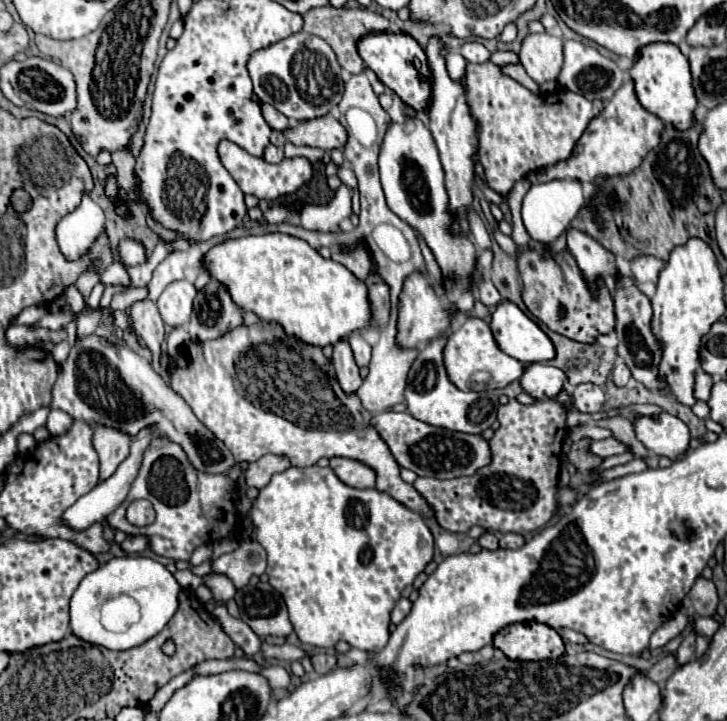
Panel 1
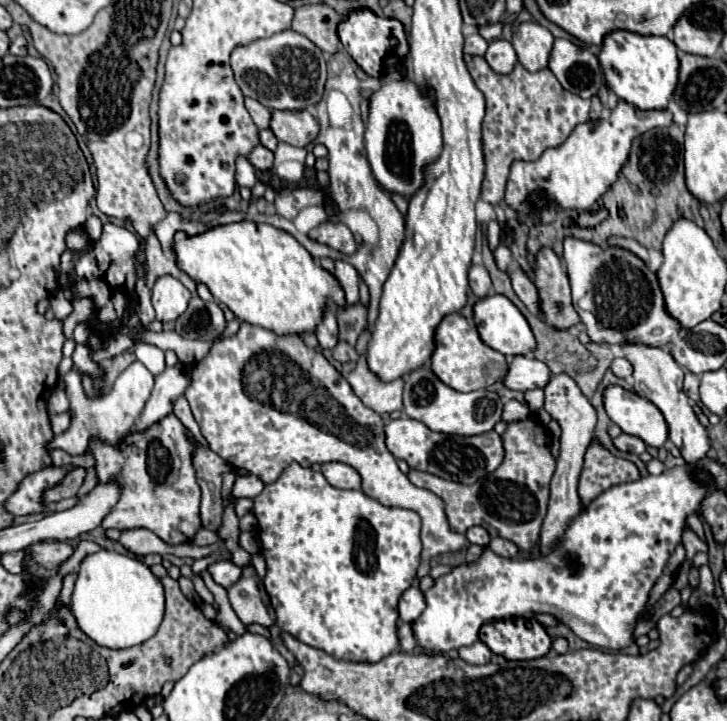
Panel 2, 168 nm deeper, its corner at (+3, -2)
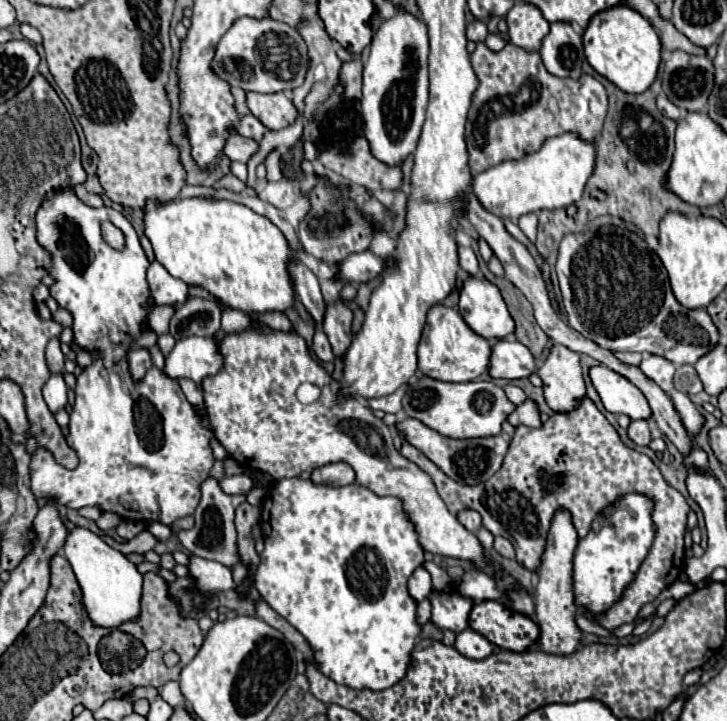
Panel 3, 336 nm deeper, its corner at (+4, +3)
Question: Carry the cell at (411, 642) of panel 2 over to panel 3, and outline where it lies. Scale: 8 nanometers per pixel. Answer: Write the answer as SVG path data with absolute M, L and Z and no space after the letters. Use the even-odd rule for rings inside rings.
M429 598L424 599L422 602L418 603L417 606L417 621L420 625L427 623L431 616L431 604Z

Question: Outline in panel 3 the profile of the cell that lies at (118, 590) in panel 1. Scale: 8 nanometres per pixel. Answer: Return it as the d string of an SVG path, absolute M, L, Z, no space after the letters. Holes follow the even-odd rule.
M74 528L66 538L64 556L68 558L82 588L82 604L92 624L100 628L118 628L124 622L134 622L140 618L144 578L136 564L132 564L122 552L104 544L98 534L86 528Z

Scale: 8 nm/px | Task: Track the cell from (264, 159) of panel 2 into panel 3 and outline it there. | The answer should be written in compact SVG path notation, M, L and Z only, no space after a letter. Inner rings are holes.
M232 134L230 140L226 142L226 156L230 160L238 160L238 162L248 162L254 154L258 152L258 142L244 138L240 134Z

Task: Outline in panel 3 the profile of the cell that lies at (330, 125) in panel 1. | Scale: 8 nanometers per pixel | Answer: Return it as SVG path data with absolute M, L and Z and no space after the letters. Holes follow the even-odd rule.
M284 92L276 94L248 94L250 112L270 130L282 130L296 122L298 110Z

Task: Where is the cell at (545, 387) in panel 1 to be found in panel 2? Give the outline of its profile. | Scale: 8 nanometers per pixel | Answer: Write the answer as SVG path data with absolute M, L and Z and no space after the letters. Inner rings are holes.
M515 355L509 361L509 371L503 377L503 385L517 391L529 391L535 387L545 387L549 377L551 371L541 361L527 355Z

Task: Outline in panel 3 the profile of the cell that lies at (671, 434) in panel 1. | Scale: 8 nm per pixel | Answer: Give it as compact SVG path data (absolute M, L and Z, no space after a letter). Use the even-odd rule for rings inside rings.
M594 366L590 370L590 378L608 412L624 414L630 420L652 418L652 408L646 396L624 376L618 376L614 370L606 366Z

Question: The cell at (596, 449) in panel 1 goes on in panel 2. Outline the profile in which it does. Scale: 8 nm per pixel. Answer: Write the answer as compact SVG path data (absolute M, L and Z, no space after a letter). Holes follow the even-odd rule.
M621 433L617 439L615 439L615 447L617 449L621 449L621 451L631 451L631 453L643 453L645 451L645 443L639 439L639 437L635 437L635 435L627 435L627 433Z

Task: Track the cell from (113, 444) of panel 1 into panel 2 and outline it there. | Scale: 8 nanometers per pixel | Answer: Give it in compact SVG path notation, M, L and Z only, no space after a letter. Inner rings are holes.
M133 361L117 377L113 387L107 393L103 393L101 397L97 397L97 399L91 399L91 397L85 395L83 387L81 387L81 377L79 377L79 373L75 369L71 369L67 375L63 375L61 381L67 387L65 393L67 393L67 399L69 399L69 405L71 405L71 411L73 411L73 421L71 421L69 431L65 431L63 435L57 435L49 443L49 449L59 447L59 449L63 449L63 451L67 451L71 455L79 455L79 451L87 451L87 445L89 445L91 437L99 437L99 439L103 439L103 441L107 441L111 445L119 443L123 439L123 435L129 433L129 429L133 427L135 419L143 411L143 405L147 403L147 397L151 395L151 389L153 389L153 375L139 361Z

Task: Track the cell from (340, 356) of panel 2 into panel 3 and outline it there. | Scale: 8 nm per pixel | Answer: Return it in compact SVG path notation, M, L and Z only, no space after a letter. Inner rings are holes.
M318 326L316 328L316 334L314 334L314 344L312 344L312 350L314 354L318 356L318 360L322 362L332 362L334 360L334 354L332 354L332 346L324 334L324 330Z

